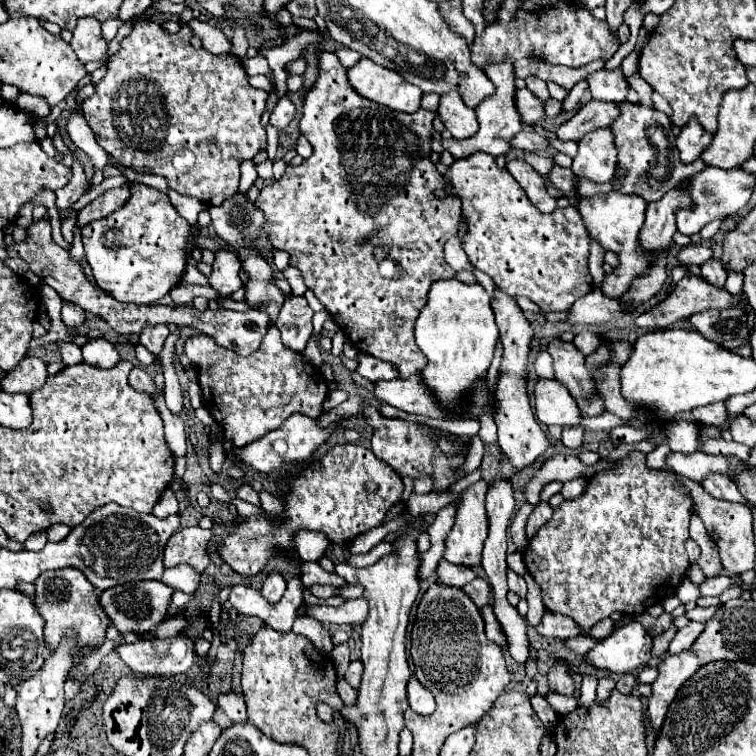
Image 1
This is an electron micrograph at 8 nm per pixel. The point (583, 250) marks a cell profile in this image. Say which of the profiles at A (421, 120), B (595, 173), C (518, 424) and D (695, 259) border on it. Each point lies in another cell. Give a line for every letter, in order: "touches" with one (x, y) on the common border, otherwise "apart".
A: touches (453, 193)
B: apart
C: touches (505, 291)
D: apart

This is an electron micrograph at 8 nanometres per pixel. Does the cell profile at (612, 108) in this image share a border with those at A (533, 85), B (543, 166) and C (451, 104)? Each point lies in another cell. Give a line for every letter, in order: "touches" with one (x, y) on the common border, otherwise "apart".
A: apart
B: apart
C: apart

